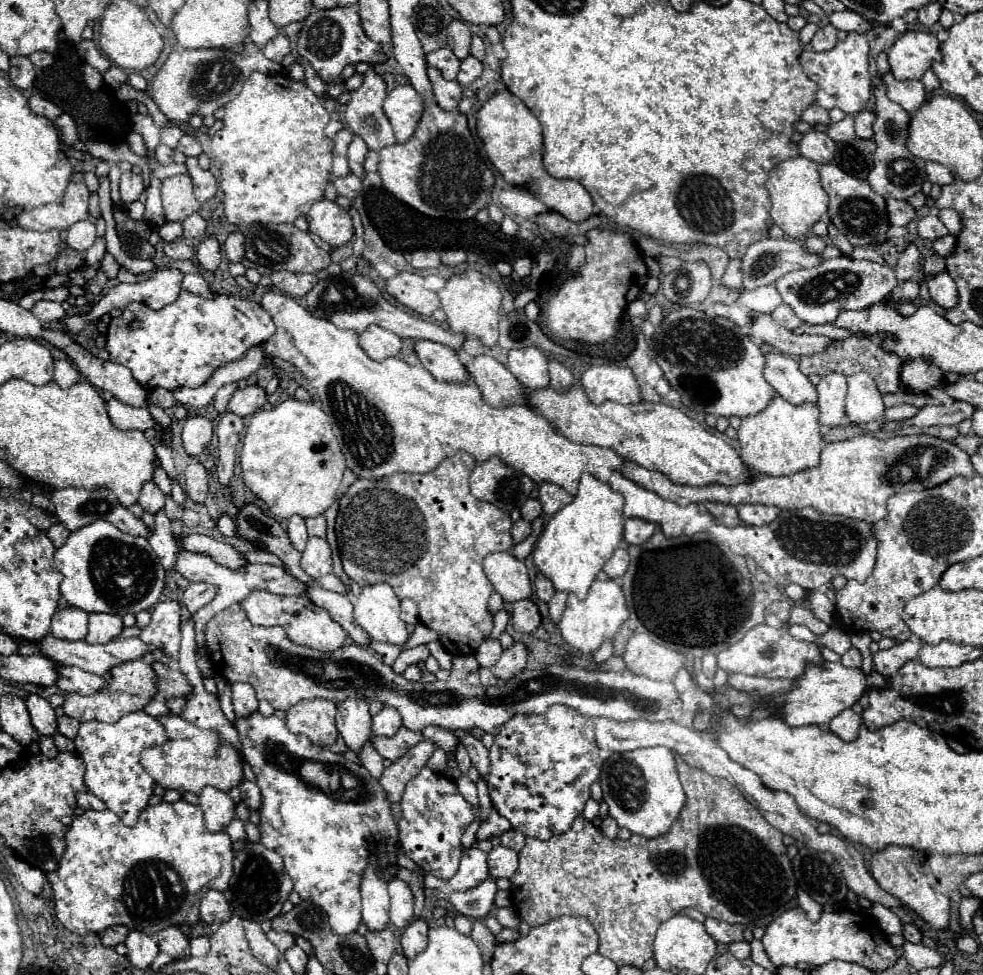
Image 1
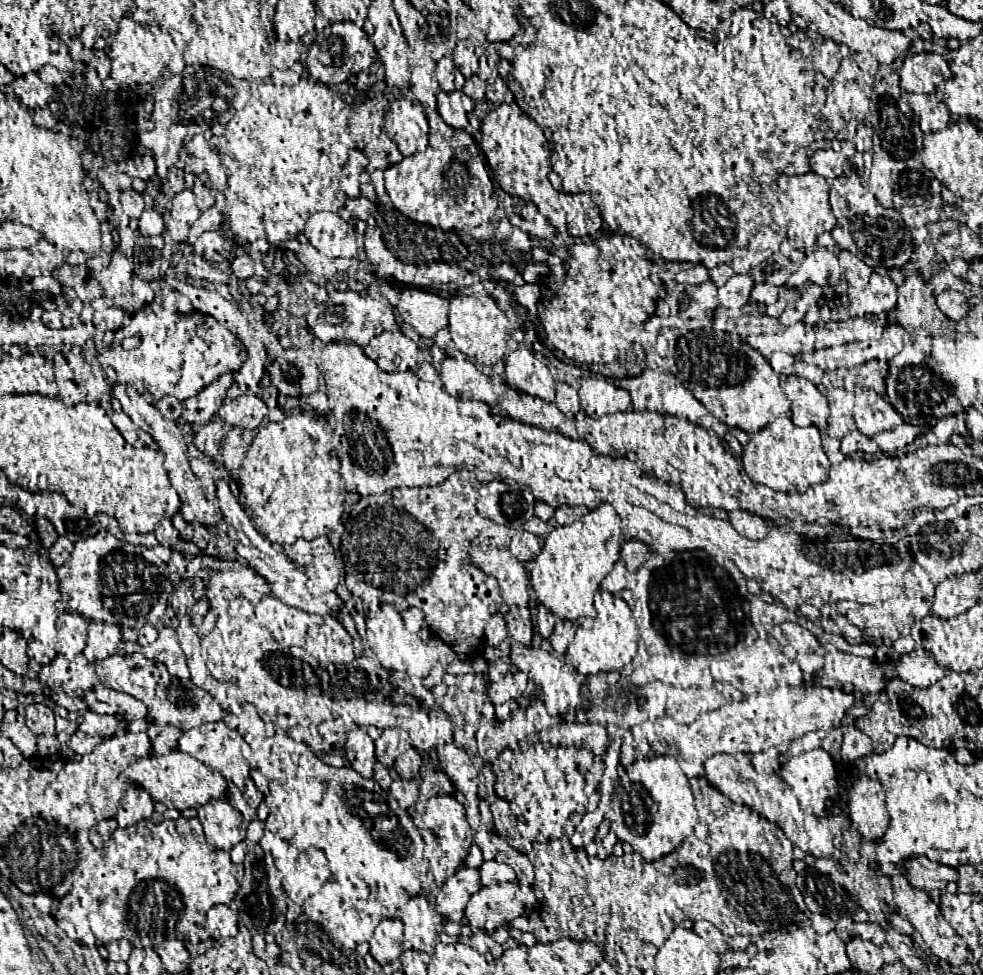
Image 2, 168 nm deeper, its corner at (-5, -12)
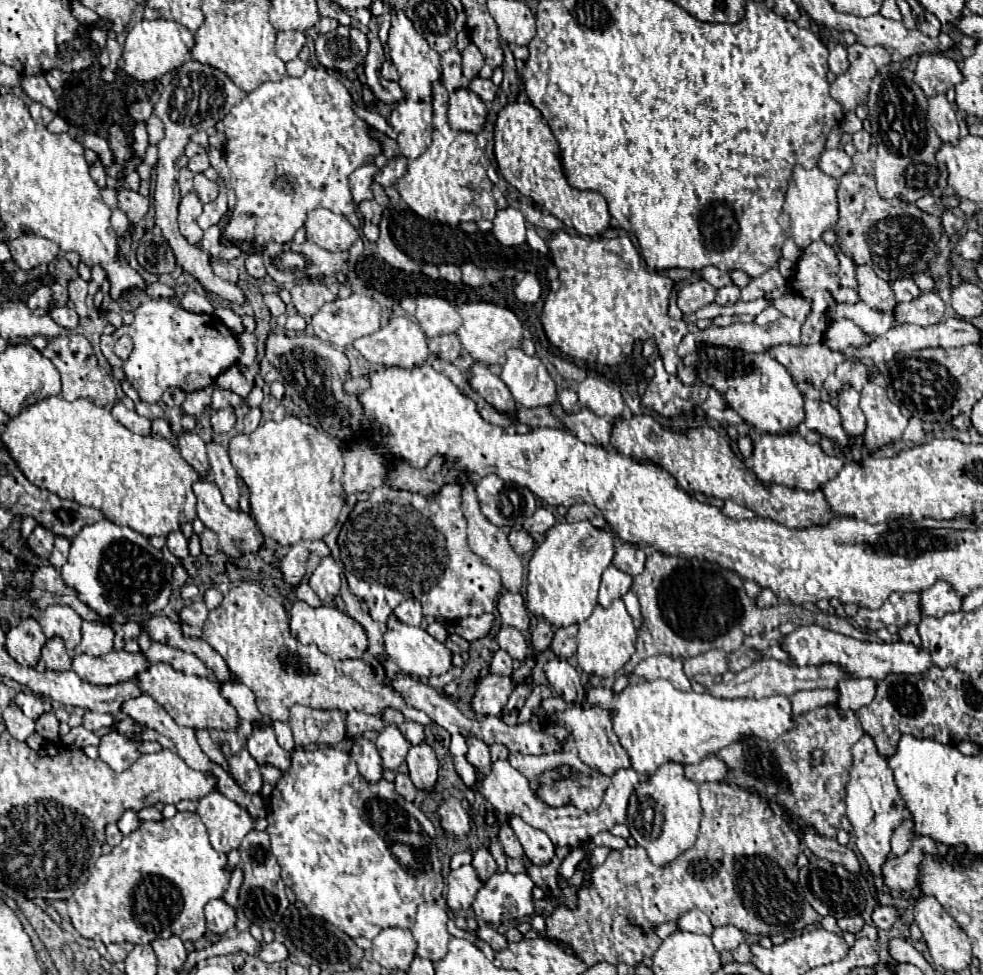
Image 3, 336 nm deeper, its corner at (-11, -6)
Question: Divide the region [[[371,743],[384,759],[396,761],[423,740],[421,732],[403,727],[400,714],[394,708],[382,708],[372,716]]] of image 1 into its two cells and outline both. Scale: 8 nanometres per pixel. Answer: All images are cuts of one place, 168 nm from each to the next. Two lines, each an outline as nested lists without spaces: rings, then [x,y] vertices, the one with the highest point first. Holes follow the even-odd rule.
[[[382,708],[372,716],[372,732],[376,737],[392,737],[403,727],[400,714],[394,708]]]
[[[401,727],[396,735],[392,737],[376,737],[371,738],[374,749],[378,751],[384,759],[388,761],[396,761],[408,752],[408,749],[415,747],[416,744],[423,740],[421,732],[413,732],[410,729]]]

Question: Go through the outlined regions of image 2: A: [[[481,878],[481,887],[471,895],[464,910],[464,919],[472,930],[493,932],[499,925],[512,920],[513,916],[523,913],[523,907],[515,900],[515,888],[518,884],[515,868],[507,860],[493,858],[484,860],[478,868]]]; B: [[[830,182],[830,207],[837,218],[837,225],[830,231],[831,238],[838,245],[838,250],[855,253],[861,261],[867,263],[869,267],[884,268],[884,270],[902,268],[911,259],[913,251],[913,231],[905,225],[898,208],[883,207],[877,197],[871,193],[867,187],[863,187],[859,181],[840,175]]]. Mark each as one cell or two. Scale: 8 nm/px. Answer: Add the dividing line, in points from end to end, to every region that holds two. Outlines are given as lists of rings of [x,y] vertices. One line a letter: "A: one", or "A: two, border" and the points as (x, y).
A: two, border (482, 884), (506, 881), (515, 884)
B: one

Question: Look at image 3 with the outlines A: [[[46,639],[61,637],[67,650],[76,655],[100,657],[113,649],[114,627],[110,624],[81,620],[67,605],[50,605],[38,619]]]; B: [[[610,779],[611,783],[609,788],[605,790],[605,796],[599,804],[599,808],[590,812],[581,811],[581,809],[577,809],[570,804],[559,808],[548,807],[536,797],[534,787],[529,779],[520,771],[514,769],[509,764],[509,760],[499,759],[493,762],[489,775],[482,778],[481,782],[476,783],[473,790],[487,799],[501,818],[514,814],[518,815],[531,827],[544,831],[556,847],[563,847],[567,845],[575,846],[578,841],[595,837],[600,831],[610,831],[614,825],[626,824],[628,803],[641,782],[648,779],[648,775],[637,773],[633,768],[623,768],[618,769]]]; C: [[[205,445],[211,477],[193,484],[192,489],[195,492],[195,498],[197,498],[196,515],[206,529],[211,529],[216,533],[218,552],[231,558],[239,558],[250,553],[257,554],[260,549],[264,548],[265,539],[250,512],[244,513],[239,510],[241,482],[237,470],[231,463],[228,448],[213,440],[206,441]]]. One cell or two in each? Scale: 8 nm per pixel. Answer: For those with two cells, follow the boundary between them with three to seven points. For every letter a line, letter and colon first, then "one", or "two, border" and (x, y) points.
A: two, border (84, 622), (80, 627), (80, 640), (73, 651)
B: one
C: two, border (209, 478), (220, 491), (222, 500), (232, 509), (238, 510)

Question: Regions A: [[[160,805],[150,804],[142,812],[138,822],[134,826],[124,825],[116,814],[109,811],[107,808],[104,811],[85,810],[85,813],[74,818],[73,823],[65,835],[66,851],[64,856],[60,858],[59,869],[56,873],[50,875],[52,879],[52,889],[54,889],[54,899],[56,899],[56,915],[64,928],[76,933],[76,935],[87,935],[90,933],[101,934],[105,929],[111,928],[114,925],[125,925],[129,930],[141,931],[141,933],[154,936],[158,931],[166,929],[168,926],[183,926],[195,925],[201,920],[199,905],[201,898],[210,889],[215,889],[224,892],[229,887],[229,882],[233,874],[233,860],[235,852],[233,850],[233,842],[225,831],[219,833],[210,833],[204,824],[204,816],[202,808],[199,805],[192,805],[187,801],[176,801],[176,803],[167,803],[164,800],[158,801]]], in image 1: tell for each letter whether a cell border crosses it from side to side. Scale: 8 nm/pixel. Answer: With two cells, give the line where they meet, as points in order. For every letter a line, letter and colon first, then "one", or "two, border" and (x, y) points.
A: one

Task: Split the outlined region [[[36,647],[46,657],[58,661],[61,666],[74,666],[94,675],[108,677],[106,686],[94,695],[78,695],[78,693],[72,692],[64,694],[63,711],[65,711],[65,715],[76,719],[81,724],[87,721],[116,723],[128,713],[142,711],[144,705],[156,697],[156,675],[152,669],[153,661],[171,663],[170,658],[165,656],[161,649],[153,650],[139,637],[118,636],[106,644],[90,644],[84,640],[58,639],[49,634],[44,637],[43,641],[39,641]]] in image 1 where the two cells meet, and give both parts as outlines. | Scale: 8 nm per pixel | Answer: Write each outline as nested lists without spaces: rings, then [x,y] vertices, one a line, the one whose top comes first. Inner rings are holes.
[[[51,634],[44,637],[43,641],[39,641],[36,647],[43,655],[46,655],[46,657],[58,661],[61,666],[68,665],[78,667],[79,669],[88,671],[88,673],[102,677],[108,677],[110,670],[115,666],[121,665],[121,663],[127,663],[127,661],[140,659],[140,657],[149,653],[152,649],[147,643],[141,641],[139,637],[125,638],[118,636],[106,644],[90,644],[84,640],[67,641],[66,639],[58,639]]]
[[[151,649],[149,653],[135,659],[135,661],[127,661],[121,665],[115,666],[110,670],[107,684],[100,692],[94,695],[78,695],[78,693],[64,694],[65,701],[63,708],[65,715],[76,719],[81,724],[87,721],[103,721],[103,723],[116,723],[120,718],[133,711],[142,711],[144,705],[156,697],[156,675],[152,669],[153,661],[161,661],[170,664],[171,660],[161,652],[161,649]]]

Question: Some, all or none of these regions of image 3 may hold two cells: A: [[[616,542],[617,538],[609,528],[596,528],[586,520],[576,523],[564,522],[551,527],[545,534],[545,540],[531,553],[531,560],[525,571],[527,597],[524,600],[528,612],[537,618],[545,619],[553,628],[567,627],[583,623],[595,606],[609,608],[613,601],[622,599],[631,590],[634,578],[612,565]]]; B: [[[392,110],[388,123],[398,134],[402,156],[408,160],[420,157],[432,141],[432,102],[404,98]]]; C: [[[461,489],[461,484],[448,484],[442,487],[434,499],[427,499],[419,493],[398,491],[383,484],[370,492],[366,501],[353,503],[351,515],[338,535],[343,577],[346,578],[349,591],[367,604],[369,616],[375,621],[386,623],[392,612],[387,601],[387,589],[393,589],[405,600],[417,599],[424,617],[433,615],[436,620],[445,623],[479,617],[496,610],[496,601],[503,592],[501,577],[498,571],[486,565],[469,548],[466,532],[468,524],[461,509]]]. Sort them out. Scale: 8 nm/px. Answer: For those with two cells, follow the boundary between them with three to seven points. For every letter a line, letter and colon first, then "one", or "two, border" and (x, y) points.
A: two, border (611, 563), (601, 573), (596, 596), (598, 604)
B: one
C: one

